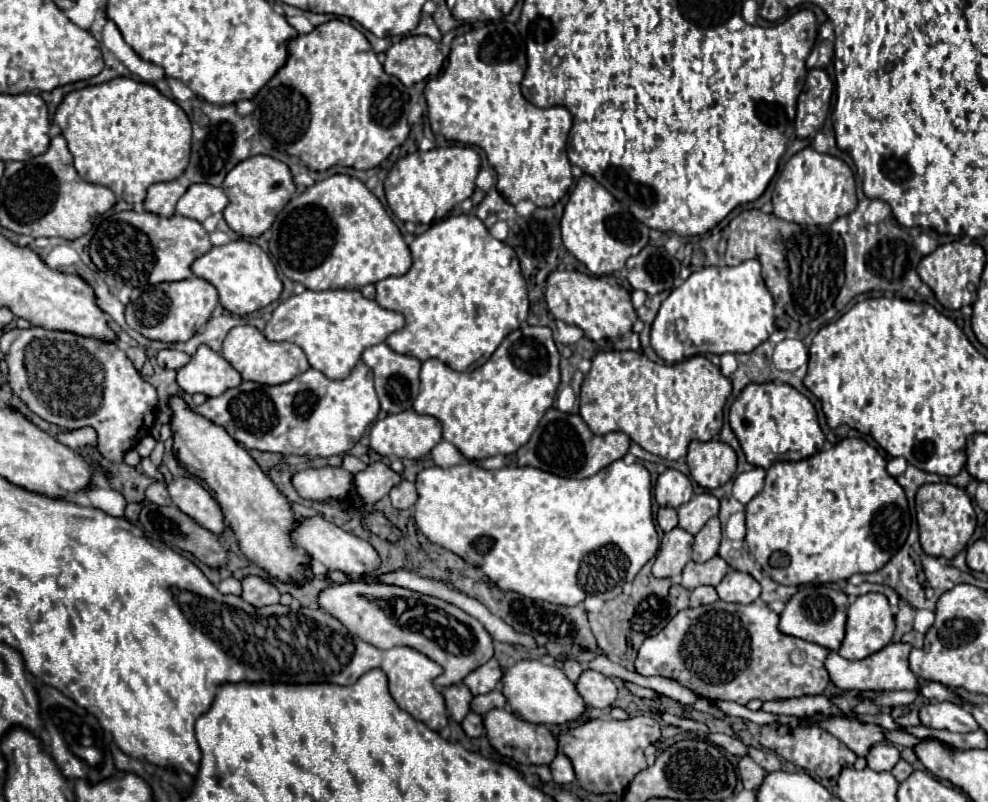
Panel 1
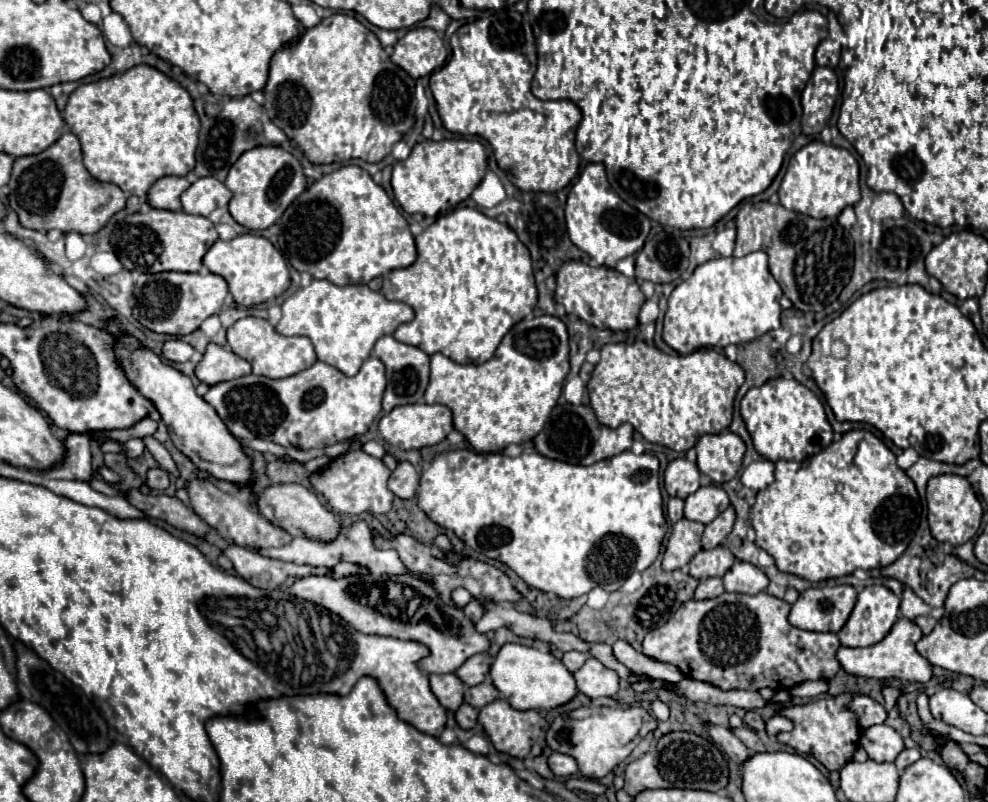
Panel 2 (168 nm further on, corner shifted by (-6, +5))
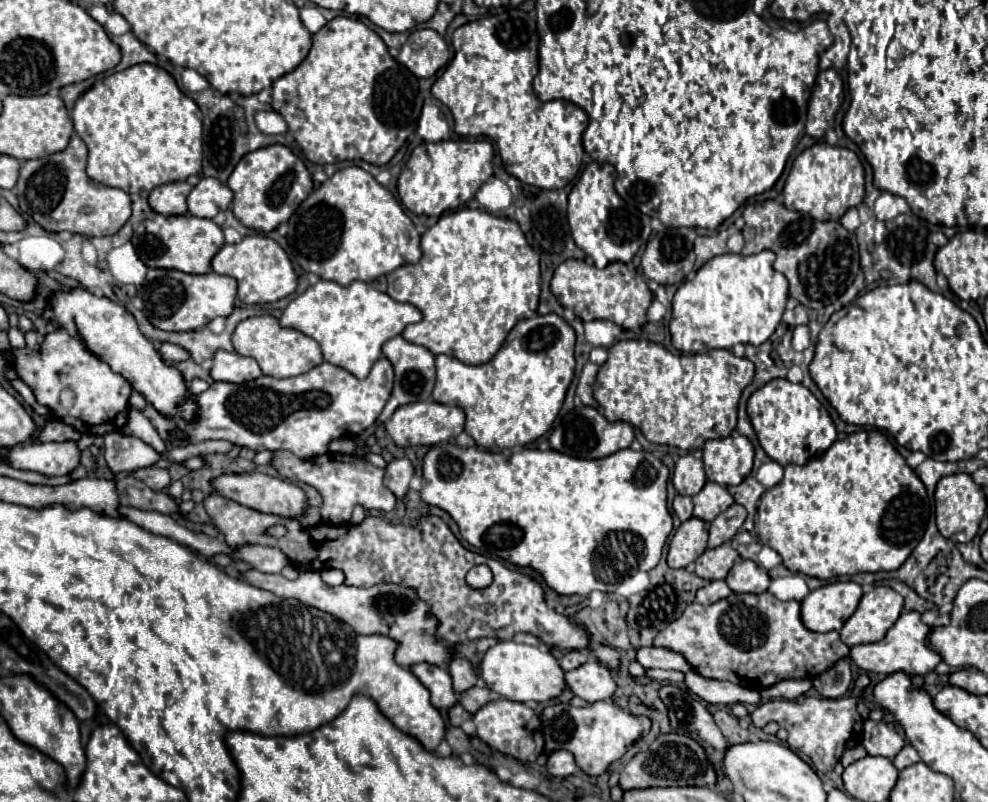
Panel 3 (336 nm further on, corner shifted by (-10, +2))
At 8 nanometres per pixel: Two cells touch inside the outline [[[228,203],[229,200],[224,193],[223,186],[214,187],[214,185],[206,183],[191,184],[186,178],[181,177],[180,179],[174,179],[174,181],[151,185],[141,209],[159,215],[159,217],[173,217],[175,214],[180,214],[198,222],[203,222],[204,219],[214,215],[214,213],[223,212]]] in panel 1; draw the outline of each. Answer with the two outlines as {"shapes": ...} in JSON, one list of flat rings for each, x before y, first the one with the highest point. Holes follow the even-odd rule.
{"shapes":[[[183,177,174,181,154,183,148,189,141,209,159,217,173,217,177,202,190,185,191,183]],[[206,183,191,184,177,202,175,214,203,222,214,213,223,212,228,203,223,186,214,187]]]}

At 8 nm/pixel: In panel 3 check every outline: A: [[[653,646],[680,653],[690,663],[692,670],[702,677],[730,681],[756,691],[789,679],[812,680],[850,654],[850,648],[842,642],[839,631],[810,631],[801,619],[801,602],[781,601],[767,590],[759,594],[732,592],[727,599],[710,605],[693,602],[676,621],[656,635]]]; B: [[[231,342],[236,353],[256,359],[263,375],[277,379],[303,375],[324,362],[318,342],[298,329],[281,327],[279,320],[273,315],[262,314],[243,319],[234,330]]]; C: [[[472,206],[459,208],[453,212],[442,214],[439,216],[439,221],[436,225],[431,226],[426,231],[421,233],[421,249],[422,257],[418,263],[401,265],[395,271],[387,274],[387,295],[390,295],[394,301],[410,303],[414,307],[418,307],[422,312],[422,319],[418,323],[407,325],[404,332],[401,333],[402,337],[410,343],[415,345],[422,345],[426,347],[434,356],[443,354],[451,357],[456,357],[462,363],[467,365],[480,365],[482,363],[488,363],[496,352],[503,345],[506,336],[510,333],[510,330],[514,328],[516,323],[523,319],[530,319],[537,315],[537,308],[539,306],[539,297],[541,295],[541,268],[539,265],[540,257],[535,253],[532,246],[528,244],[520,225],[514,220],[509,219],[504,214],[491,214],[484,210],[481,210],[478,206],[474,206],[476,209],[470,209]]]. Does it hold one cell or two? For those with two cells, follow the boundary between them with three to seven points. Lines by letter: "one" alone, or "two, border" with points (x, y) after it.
A: one
B: one
C: one

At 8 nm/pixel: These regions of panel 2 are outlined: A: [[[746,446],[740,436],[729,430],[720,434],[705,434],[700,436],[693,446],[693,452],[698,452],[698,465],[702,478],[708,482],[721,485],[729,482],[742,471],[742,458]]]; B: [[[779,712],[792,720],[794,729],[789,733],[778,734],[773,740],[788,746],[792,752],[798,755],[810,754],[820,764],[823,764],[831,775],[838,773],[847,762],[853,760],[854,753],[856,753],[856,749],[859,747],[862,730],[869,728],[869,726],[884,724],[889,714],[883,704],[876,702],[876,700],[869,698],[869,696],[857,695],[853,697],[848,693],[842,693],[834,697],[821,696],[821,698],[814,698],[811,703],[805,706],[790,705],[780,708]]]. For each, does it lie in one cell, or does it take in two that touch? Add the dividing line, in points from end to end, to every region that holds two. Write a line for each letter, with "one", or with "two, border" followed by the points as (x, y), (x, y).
A: one
B: two, border (853, 697), (848, 704), (848, 708), (855, 715), (858, 725), (862, 729)

